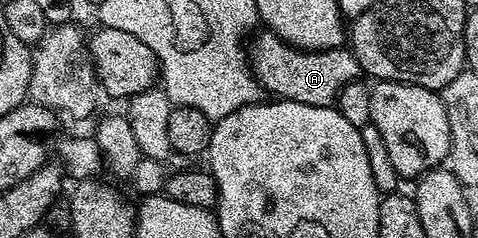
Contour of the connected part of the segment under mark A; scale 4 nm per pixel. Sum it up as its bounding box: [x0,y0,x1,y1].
[249,29,361,107]

